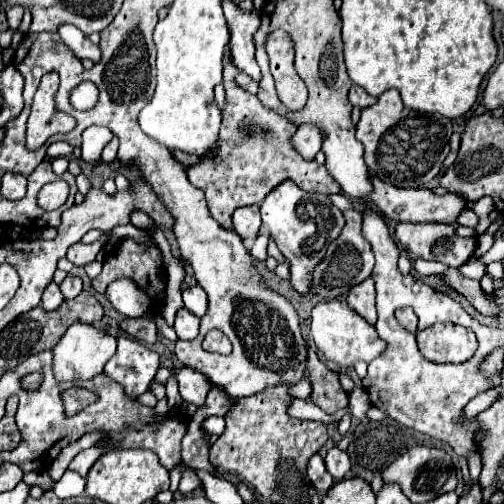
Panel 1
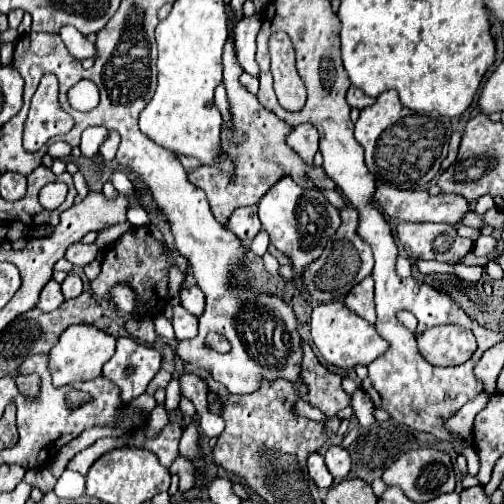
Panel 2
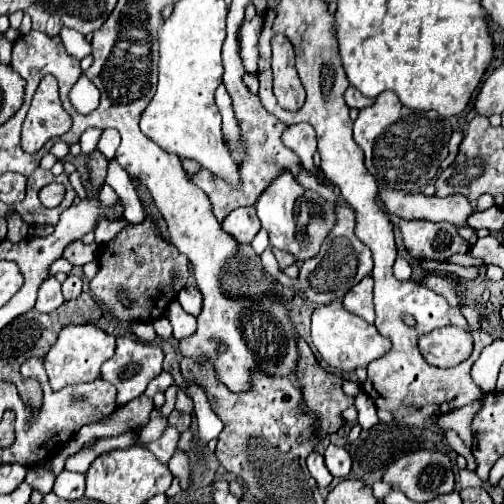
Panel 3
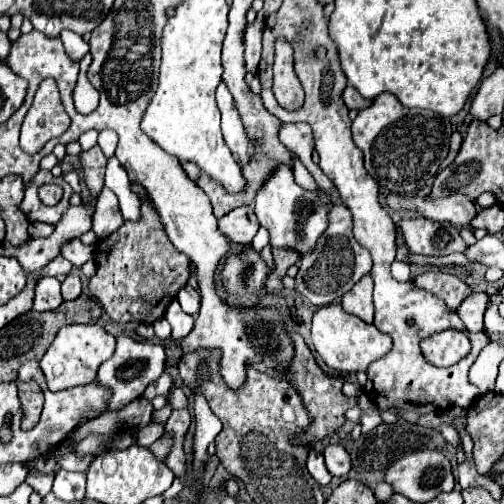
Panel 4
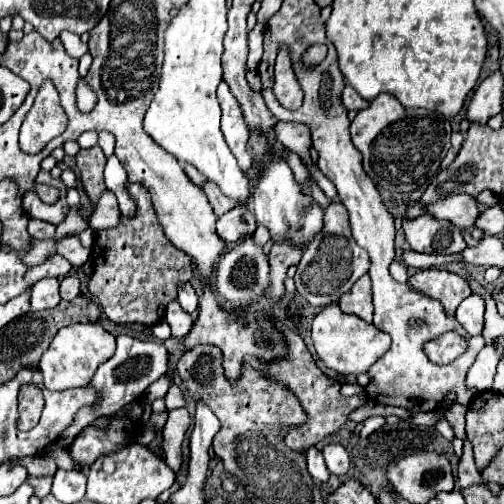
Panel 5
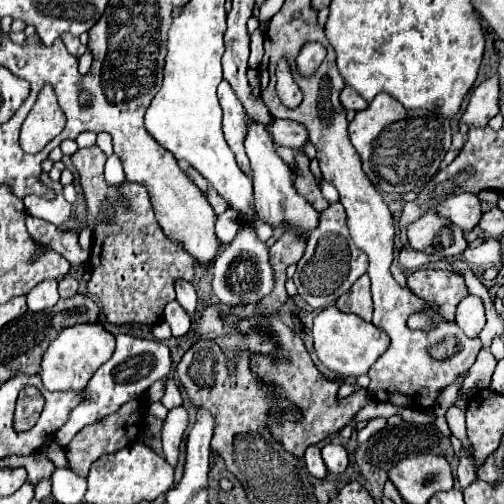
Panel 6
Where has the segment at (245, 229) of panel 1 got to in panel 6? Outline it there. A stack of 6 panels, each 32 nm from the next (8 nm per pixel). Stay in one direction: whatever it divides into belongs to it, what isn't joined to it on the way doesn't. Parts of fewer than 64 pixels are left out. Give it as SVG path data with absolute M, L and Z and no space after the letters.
M226 210L216 220L216 236L224 246L234 240L234 236L238 234L240 228L242 228L242 224L240 224L240 212L238 210Z

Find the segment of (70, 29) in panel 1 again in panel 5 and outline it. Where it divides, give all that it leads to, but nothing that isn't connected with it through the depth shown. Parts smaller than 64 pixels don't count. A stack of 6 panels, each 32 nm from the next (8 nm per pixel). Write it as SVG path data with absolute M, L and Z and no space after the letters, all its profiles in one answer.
M62 32L60 34L60 40L62 40L62 44L64 44L64 48L66 48L66 52L72 56L72 58L82 58L86 52L88 52L88 44L84 44L82 40L80 40L80 36L78 34L72 34L72 32Z

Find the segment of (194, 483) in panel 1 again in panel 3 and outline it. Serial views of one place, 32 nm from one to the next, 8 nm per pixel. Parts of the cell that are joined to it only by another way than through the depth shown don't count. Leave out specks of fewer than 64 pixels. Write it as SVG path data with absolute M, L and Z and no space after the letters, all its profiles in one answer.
M176 450L176 456L170 460L168 468L170 468L170 472L172 472L174 476L180 478L182 490L186 490L186 488L190 486L190 464L188 464L188 456L186 456L184 452Z

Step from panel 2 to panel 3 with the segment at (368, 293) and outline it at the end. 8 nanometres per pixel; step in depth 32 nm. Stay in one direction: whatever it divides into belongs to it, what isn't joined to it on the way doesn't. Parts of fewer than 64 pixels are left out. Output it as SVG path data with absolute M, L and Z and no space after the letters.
M366 276L362 282L358 282L346 296L344 296L344 308L360 318L364 318L368 324L374 324L374 304L372 304L372 276Z

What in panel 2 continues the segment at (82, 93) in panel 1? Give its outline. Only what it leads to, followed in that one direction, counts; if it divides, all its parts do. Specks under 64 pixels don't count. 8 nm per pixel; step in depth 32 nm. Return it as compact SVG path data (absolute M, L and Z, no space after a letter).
M81 80L68 93L70 105L80 112L94 109L98 105L99 99L100 93L97 86L89 80Z

